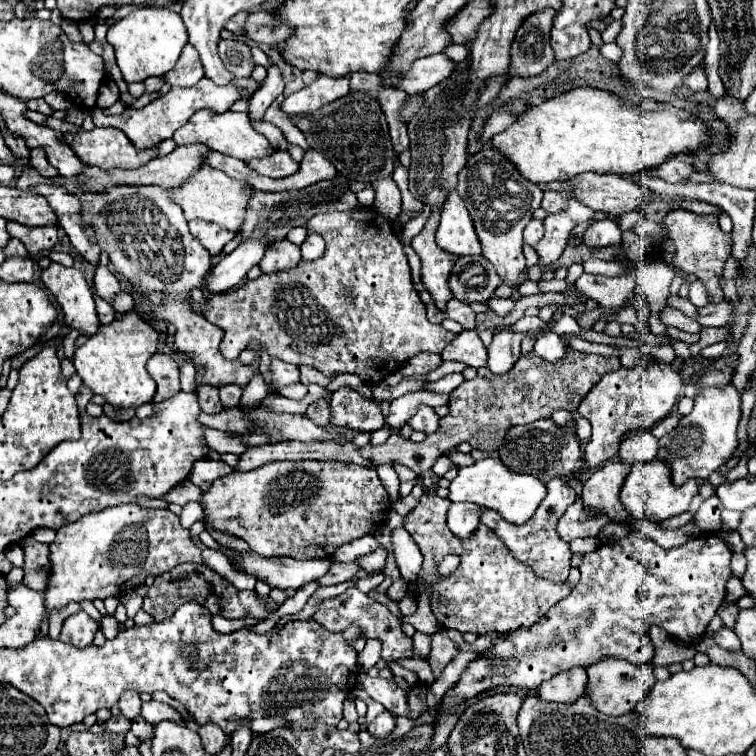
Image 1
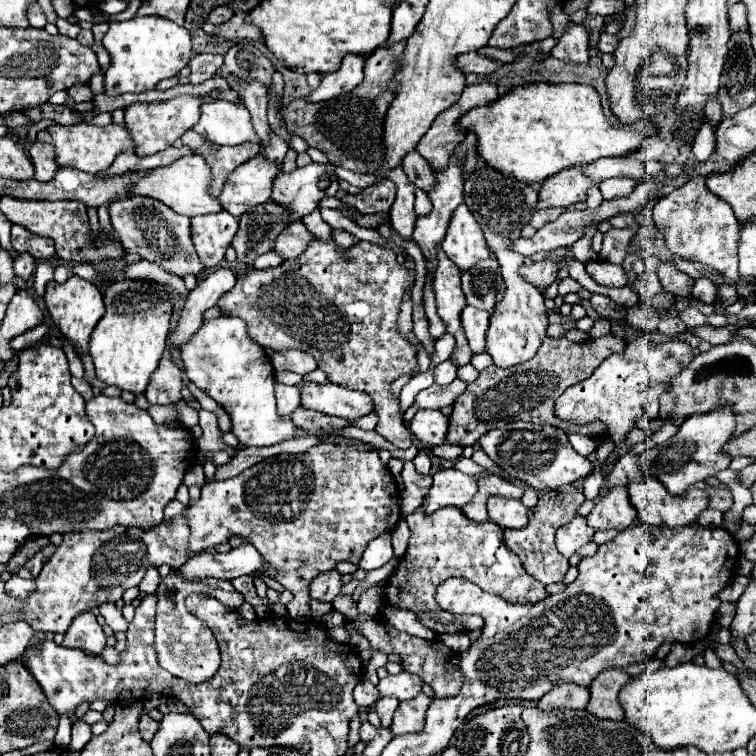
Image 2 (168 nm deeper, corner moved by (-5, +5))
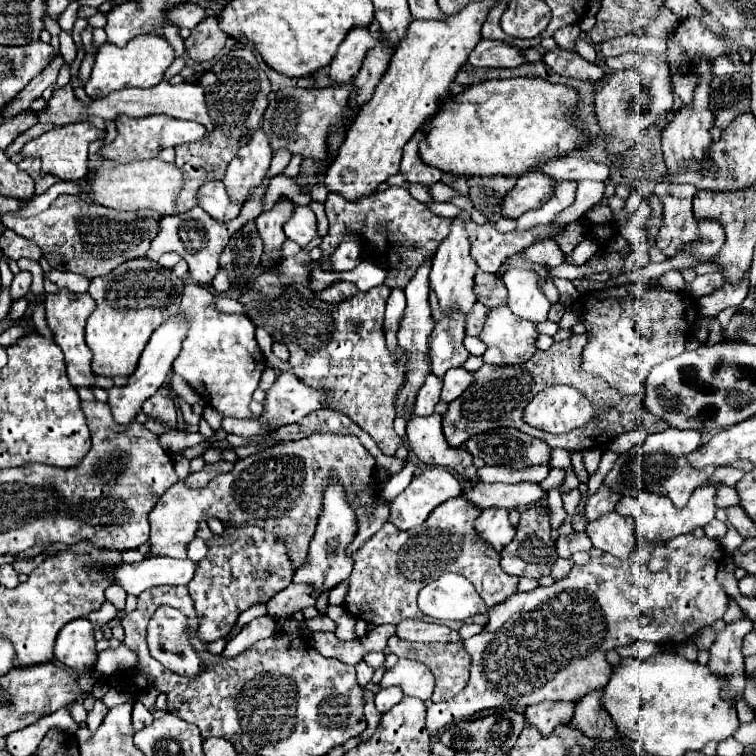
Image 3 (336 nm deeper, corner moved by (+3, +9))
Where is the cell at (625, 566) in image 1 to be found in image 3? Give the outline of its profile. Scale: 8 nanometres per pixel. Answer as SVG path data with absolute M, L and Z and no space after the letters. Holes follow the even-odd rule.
M680 534L680 538L672 538L672 542L666 542L666 544L652 544L652 542L644 542L644 538L636 538L636 548L634 552L630 554L628 560L620 560L608 552L604 552L600 558L590 558L588 564L584 566L572 566L570 574L562 580L556 580L552 586L548 588L536 588L532 592L516 592L512 598L496 604L496 606L485 605L480 594L476 594L476 588L472 586L472 582L468 582L468 578L464 578L462 574L456 574L456 572L446 572L442 574L440 578L436 578L434 582L430 582L428 586L424 586L418 594L418 606L420 610L437 620L455 620L455 619L467 619L475 614L486 614L488 616L488 624L482 628L480 634L476 634L474 638L468 638L468 640L462 640L462 646L464 650L472 656L472 668L470 668L470 682L468 686L456 694L454 698L446 700L446 702L440 702L440 704L432 704L428 706L428 714L426 714L426 730L430 734L436 734L438 730L442 730L446 724L454 722L454 720L460 720L460 718L466 718L466 716L472 716L480 710L488 710L488 708L526 708L530 704L538 704L542 700L572 700L572 702L578 702L584 694L588 694L590 690L594 688L604 688L610 680L610 674L612 674L612 666L606 662L606 652L612 650L612 648L618 648L618 646L630 646L638 640L650 640L654 644L668 644L668 642L688 642L698 630L702 630L704 626L710 626L714 620L722 618L724 612L726 612L726 606L728 606L728 596L726 592L722 590L722 586L716 582L716 572L718 572L718 564L722 562L724 558L724 550L722 546L708 538L708 536L702 536L702 538L696 538L694 534Z

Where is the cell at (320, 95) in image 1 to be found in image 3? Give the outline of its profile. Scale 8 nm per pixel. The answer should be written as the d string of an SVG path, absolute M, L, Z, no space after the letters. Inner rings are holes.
M368 28L350 30L348 38L344 38L344 42L338 46L338 52L330 64L330 84L346 84L352 80L358 74L372 44L374 38Z

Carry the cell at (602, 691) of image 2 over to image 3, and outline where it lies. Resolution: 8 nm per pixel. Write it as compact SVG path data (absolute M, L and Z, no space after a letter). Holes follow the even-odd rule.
M602 690L588 692L576 704L576 712L570 724L592 738L614 738L616 736L616 726L612 724L610 714L602 706Z

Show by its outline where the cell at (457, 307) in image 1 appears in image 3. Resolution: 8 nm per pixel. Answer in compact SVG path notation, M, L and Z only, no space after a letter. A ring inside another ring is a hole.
M476 304L472 308L470 314L466 314L466 334L468 336L478 336L482 326L484 326L484 316L486 316L488 308L482 306L482 304Z

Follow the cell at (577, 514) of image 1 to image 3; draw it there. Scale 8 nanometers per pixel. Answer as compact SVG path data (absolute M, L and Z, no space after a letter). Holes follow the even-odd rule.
M572 532L572 534L566 534L566 536L562 534L562 536L556 538L554 544L556 544L560 558L570 558L570 554L576 552L576 550L590 550L592 548L592 542L584 532Z

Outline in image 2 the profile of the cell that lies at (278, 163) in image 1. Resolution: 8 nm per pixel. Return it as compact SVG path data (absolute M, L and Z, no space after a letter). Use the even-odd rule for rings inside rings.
M254 156L244 166L238 166L224 182L224 190L218 196L220 206L232 216L240 218L244 212L270 200L272 180L280 166L268 162L264 156Z

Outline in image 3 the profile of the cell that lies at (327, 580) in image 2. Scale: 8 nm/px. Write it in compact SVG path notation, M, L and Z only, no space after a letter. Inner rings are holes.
M290 584L286 590L268 600L268 614L278 618L288 618L296 610L314 606L318 600L318 590L308 584Z

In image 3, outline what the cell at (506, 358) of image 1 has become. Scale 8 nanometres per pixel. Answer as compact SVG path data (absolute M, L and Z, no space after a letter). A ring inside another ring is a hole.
M506 306L488 310L480 340L486 344L486 364L522 364L532 358L536 350L538 324L524 318L516 318Z

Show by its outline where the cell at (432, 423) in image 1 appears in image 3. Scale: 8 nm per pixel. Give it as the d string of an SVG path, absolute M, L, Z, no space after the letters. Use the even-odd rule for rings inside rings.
M414 416L406 424L406 436L412 452L424 464L436 464L444 468L454 468L466 480L476 482L476 468L472 464L472 454L464 448L448 446L442 434L442 416Z

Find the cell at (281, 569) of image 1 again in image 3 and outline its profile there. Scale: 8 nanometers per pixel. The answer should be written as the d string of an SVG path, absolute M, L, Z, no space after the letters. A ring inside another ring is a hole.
M148 556L138 564L122 564L112 576L128 594L138 596L152 586L186 586L196 572L196 562L176 560L170 556Z

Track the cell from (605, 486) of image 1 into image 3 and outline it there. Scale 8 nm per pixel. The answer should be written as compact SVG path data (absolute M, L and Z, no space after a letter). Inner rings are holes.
M608 512L602 518L588 522L586 534L596 548L618 558L628 558L636 546L632 518L624 518L618 512Z

